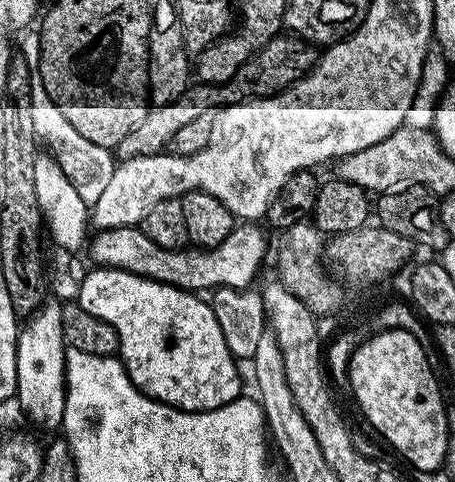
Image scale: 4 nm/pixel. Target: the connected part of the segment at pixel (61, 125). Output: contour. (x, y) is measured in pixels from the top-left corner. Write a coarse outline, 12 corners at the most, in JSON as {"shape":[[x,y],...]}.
{"shape":[[39,30],[18,51],[37,138],[89,209],[110,183],[113,152],[84,139],[46,94]]}

